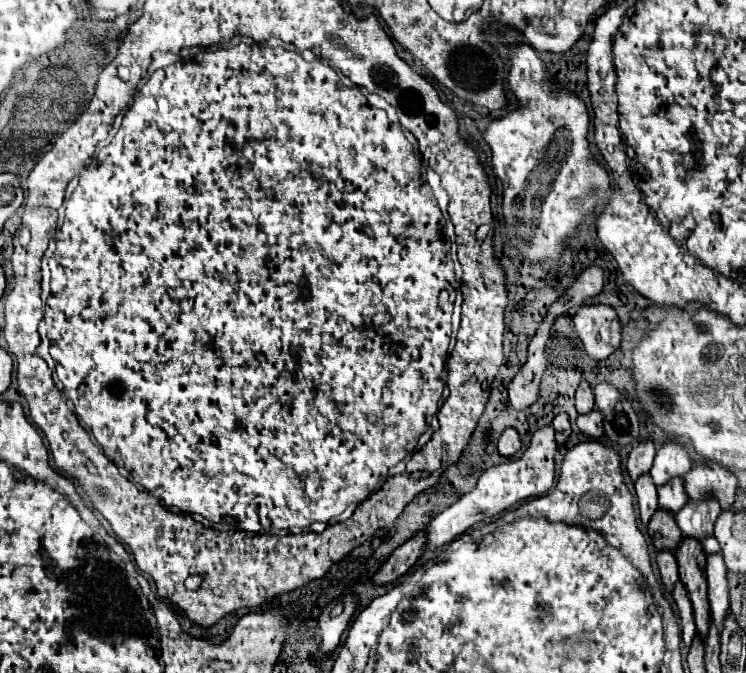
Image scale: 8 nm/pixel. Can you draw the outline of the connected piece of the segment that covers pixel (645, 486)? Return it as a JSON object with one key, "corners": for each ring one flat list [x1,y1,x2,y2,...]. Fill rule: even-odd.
{"corners":[[649,474,641,476,635,484,635,492,637,492,637,506,639,506,639,516,641,516,641,524,647,526,653,512,657,510,657,488,651,480]]}

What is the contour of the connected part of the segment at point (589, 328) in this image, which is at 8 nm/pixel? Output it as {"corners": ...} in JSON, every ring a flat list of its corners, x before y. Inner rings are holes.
{"corners":[[583,306,573,316,573,324,591,360,605,360,621,344,621,324,609,306]]}

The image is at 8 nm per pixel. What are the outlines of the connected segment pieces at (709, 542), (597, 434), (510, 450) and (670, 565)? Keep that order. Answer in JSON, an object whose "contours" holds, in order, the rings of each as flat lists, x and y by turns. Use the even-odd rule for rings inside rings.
{"contours":[[[705,500,701,504,687,502,685,508,677,512,675,520,677,520,677,526,681,528,683,536,701,542,701,546,707,554,717,554,719,544,713,536,713,526,715,526,715,520,719,514,721,514,721,508,719,508,717,500]],[[597,410,589,412,589,414,583,414,577,418,577,426,579,430,591,438,591,440,601,440,603,438,603,426,601,426,601,414]],[[507,428,507,430,501,434,499,444,497,444,499,454,501,454,501,456,513,456,519,448,521,448,519,434,517,434,513,428]],[[657,552,657,566,659,566,659,574,661,574,661,582,665,586,667,592,671,592,679,580,679,568,677,568,677,560,673,552]]]}

